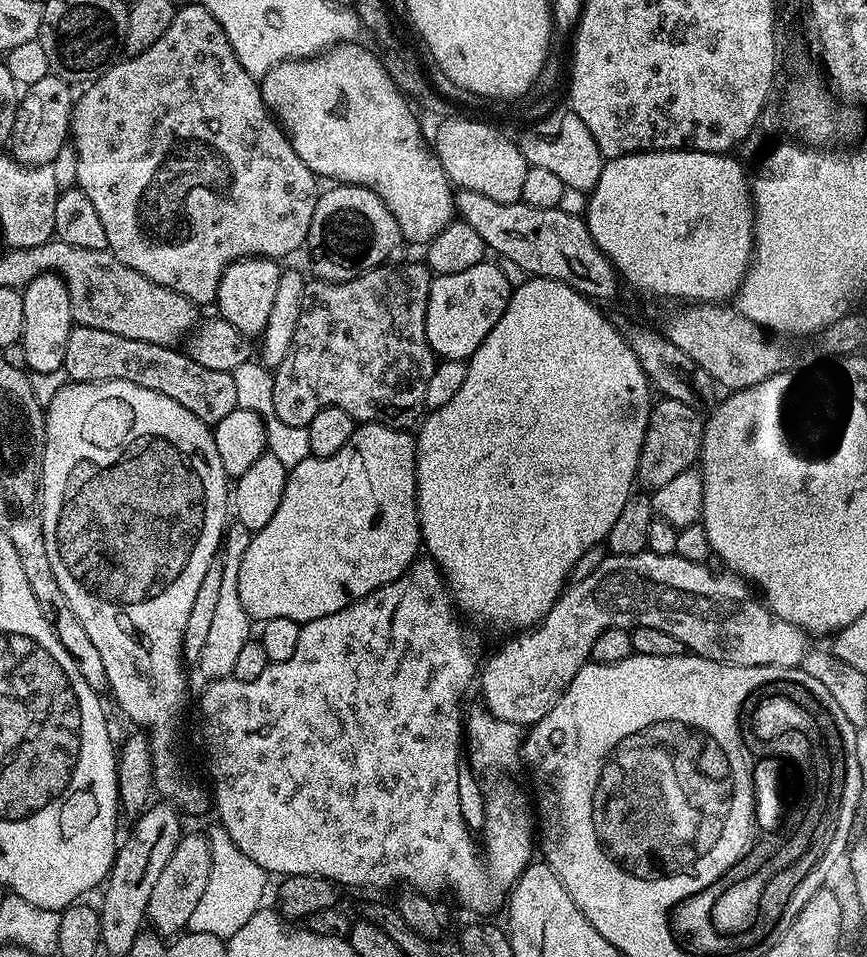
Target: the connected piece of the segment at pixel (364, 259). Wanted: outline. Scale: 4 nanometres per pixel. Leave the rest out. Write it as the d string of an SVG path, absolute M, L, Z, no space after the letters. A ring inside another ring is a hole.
M341 184L321 191L314 206L314 218L310 218L310 230L306 247L311 256L310 268L319 279L329 282L349 280L361 276L372 268L378 268L388 256L402 244L400 227L394 214L382 202L378 194L357 184Z

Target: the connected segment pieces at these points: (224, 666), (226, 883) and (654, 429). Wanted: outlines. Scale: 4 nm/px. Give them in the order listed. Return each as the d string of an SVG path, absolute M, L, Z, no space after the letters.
M235 522L227 525L222 544L222 557L224 559L224 577L222 578L222 590L219 591L219 601L215 607L215 615L211 621L210 631L207 633L206 646L202 649L198 669L209 681L222 680L232 676L234 661L242 646L253 635L253 621L242 610L242 598L238 598L238 570L244 557L246 546L250 546L253 533L246 526Z
M223 826L215 827L206 832L210 852L210 878L207 879L206 890L186 928L189 932L229 938L236 930L245 926L265 903L264 891L268 888L270 876L262 866L258 866L258 862L254 862L254 858L246 858L246 854L238 850Z
M660 398L653 403L652 413L648 419L648 429L646 438L642 446L642 455L640 456L640 465L636 471L639 483L645 484L645 489L655 490L666 482L671 482L682 470L693 467L700 459L700 439L704 437L704 420L699 416L697 409L686 406L686 402Z

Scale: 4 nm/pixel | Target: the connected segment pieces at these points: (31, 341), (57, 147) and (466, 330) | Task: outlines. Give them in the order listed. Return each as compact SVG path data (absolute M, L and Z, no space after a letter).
M43 272L38 274L38 278L30 281L22 291L24 293L22 307L26 314L26 326L24 327L24 339L22 341L25 360L23 363L33 373L35 373L34 371L57 371L59 373L64 367L66 342L74 327L70 294L66 290L64 280L54 272Z
M49 74L23 89L16 105L16 117L14 118L10 141L10 155L19 164L52 164L59 158L64 144L66 148L66 141L70 136L72 105L74 103L74 92L71 92L68 88L71 88L69 81L60 76Z
M485 262L458 274L436 276L430 286L426 306L426 338L441 361L467 361L482 346L486 334L494 330L498 318L510 302L514 284L496 264Z

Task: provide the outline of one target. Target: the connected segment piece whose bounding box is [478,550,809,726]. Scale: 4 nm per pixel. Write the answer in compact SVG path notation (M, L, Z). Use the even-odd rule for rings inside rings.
M645 550L625 556L605 555L602 566L598 566L590 578L569 583L557 595L554 606L539 624L517 631L513 640L506 641L489 660L487 657L483 661L478 676L478 685L484 691L483 707L506 722L521 726L537 724L554 710L580 667L589 663L598 634L611 628L631 630L638 626L654 626L666 630L666 634L674 634L689 653L734 666L799 668L805 663L809 637L804 629L773 615L767 603L741 577L727 570L704 572L700 576L700 571L701 565L675 554L654 554Z

